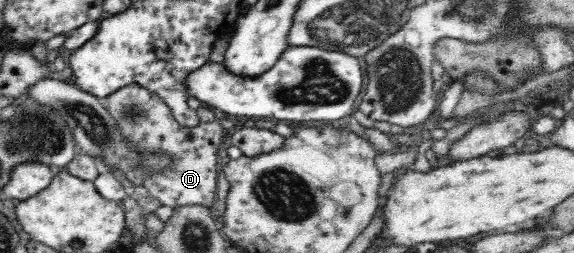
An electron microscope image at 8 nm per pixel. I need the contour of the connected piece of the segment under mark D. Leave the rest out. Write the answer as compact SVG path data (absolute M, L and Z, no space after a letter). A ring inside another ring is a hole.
M130 83L117 91L111 93L102 99L104 108L113 116L113 119L119 125L120 132L126 137L128 145L132 151L138 151L138 155L147 155L147 153L166 153L172 155L174 160L170 161L171 167L167 171L149 172L145 177L143 186L152 197L161 203L161 206L169 206L173 209L178 206L197 206L203 205L207 208L214 208L217 201L217 162L218 152L224 147L227 138L227 125L219 123L217 114L200 106L196 109L199 114L199 125L195 127L185 127L181 125L172 114L170 107L155 92L137 84Z

